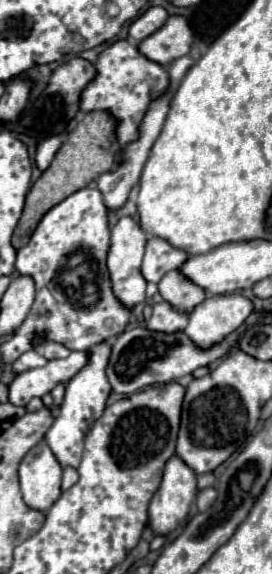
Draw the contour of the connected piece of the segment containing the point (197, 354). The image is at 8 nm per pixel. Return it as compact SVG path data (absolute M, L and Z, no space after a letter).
M146 327L126 329L124 333L120 333L116 337L116 343L112 343L110 361L106 367L106 375L108 375L108 381L112 385L112 391L122 393L122 395L132 395L132 393L140 391L142 387L148 387L154 383L170 383L170 381L176 381L184 375L190 375L194 369L206 367L206 365L218 361L236 343L238 333L242 329L244 327L240 327L236 333L228 335L222 343L210 347L208 351L198 349L184 333L164 335L164 333L148 331Z

